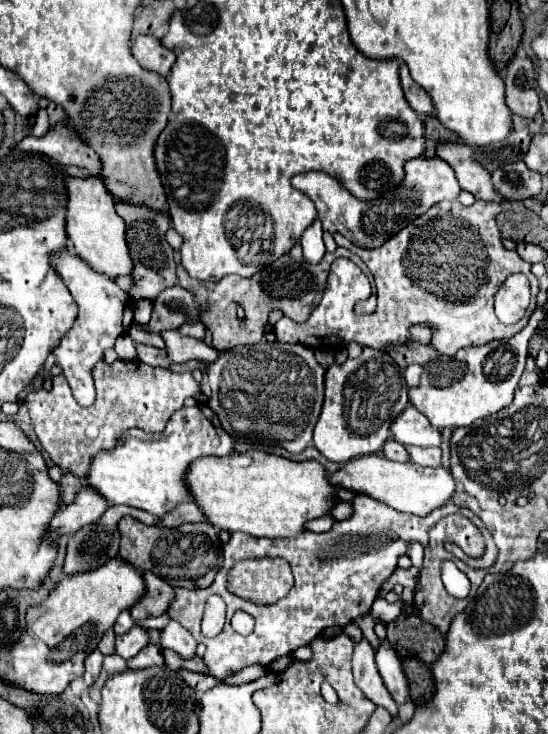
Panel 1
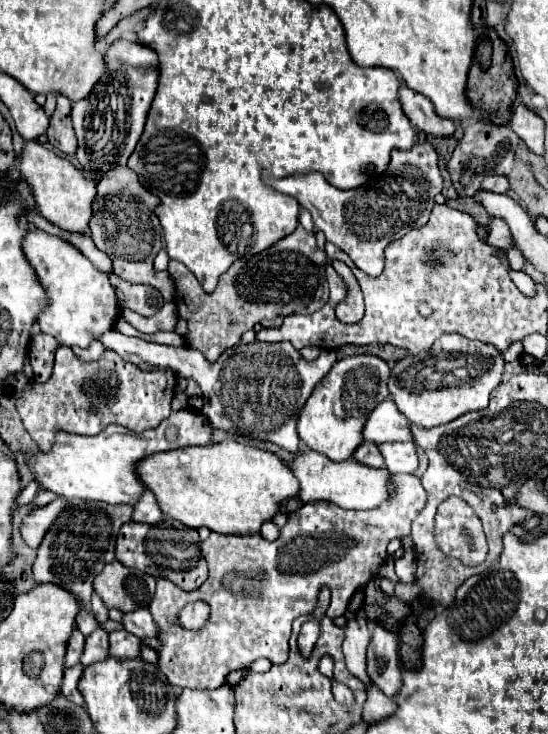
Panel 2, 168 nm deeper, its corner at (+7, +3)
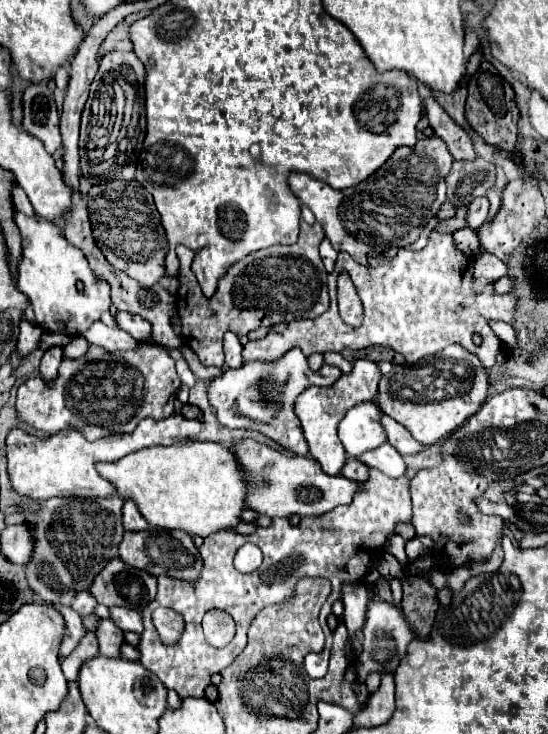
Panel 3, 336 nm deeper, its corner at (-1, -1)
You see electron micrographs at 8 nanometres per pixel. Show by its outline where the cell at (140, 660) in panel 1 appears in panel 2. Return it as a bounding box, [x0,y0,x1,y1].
[110,630,140,660]

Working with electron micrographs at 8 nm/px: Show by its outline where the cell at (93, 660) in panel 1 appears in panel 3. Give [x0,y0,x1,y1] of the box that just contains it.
[52,604,86,658]

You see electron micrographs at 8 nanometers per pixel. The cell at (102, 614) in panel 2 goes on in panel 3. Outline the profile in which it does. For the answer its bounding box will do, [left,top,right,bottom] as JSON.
[72,590,98,616]

